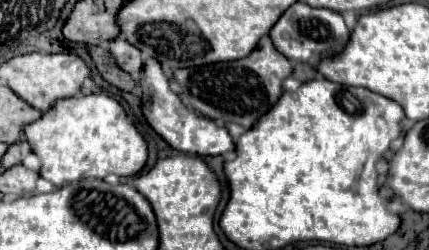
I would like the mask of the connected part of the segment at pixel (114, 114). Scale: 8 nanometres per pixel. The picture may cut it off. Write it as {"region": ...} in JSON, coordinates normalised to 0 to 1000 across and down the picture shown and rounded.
{"region":[[[242,376],[163,384],[163,392],[126,408],[126,424],[117,424],[117,440],[98,448],[98,464],[84,488],[56,504],[51,544],[75,584],[75,608],[89,624],[89,640],[98,648],[93,704],[103,720],[121,728],[126,744],[163,736],[163,728],[196,720],[196,712],[242,712],[247,696],[308,704],[331,680],[331,664],[340,656],[340,632],[345,632],[345,584],[340,584],[336,552],[326,544],[326,528],[317,520],[317,504],[303,496],[284,424],[266,392],[242,384]]]}

